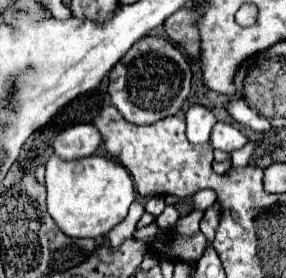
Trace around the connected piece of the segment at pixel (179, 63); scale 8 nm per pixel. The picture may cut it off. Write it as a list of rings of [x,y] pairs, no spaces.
[[[147,36],[135,42],[131,50],[111,70],[109,96],[115,108],[127,122],[133,124],[155,124],[167,116],[177,114],[189,96],[191,68],[179,48],[167,38]]]

